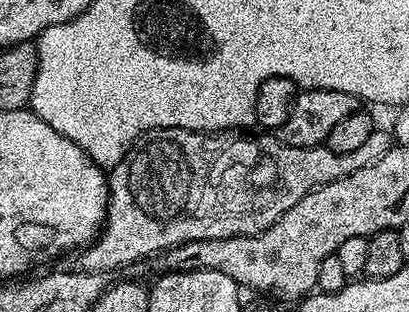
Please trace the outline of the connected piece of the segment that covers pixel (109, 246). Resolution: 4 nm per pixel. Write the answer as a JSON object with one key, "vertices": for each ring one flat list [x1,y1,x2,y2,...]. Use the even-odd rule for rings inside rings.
{"vertices":[[184,128,152,130,142,135,109,171,106,221,102,223,98,237,77,255,77,265,101,274,141,258,153,259,192,240,224,240,259,234,264,228,276,224,292,204,300,204,308,192,332,184,332,180,340,180,359,168,368,168,368,164,376,164,376,160,391,149,391,135,387,131,385,134,382,128,375,128,372,136,353,152,332,152,325,144,292,148,278,141,277,137,249,138,246,132,199,132]]}

